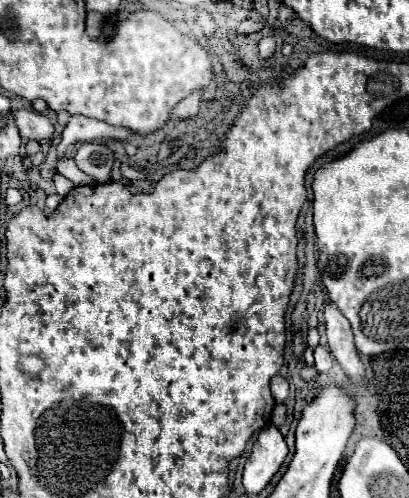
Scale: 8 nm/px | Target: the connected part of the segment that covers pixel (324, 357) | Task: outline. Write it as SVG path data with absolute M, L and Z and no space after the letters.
M318 346L314 350L314 358L316 358L316 370L318 372L328 372L332 368L332 356L324 346Z

